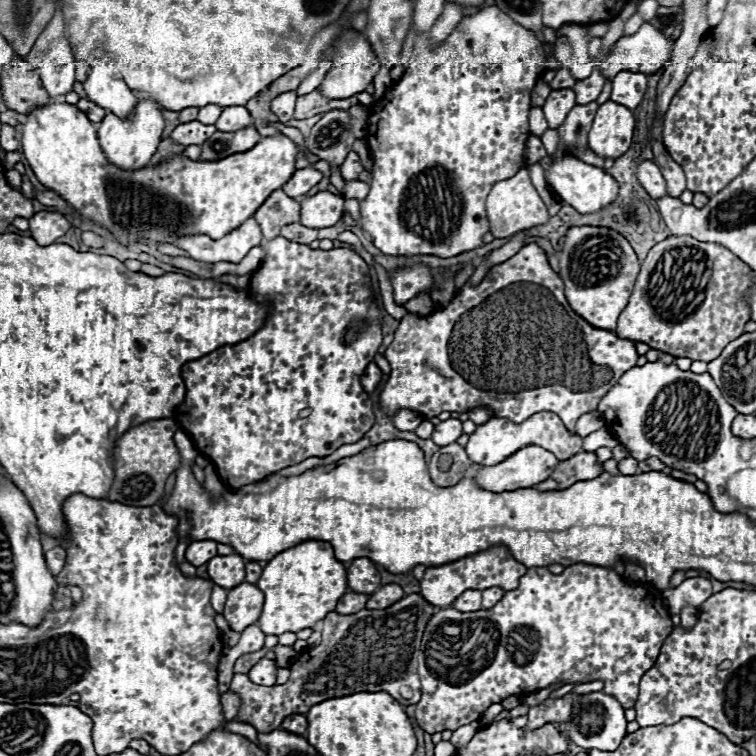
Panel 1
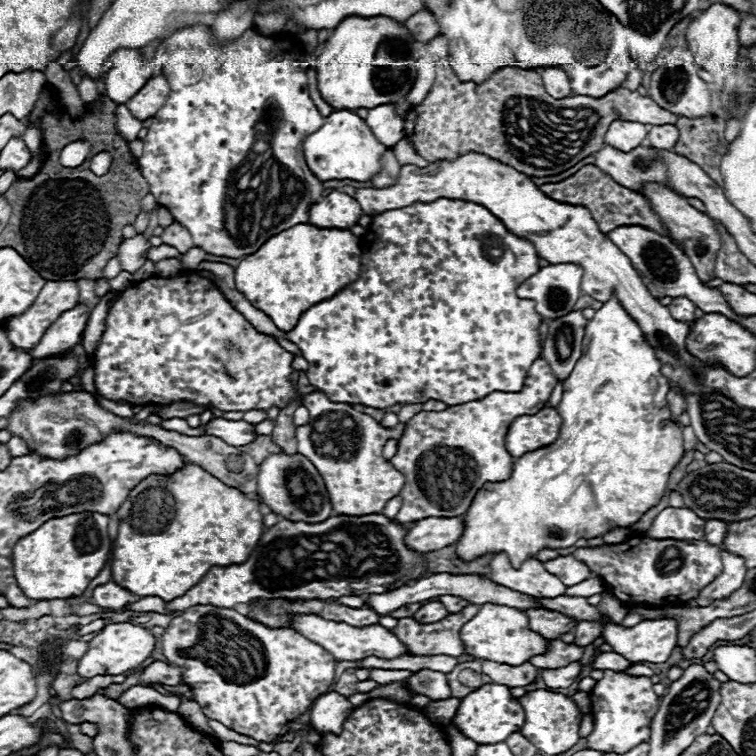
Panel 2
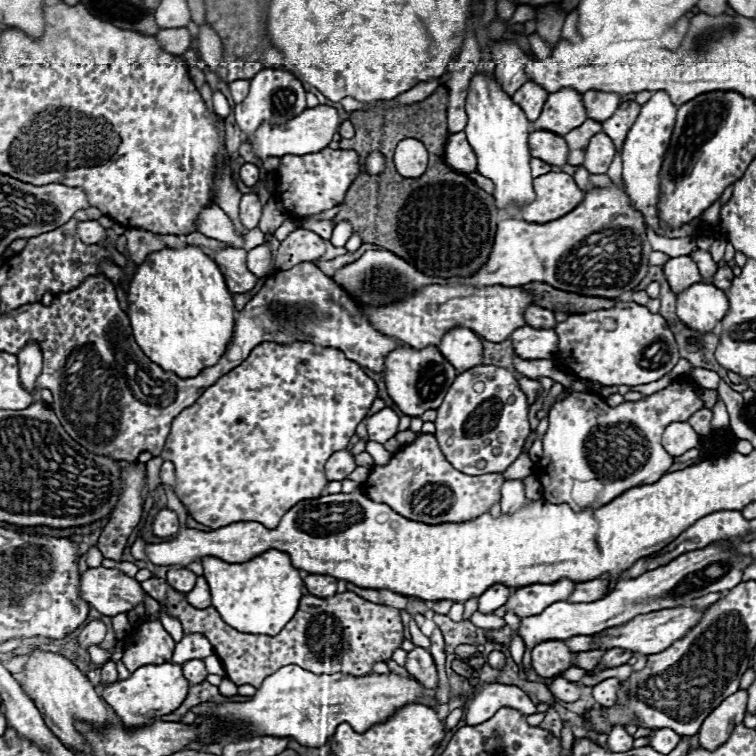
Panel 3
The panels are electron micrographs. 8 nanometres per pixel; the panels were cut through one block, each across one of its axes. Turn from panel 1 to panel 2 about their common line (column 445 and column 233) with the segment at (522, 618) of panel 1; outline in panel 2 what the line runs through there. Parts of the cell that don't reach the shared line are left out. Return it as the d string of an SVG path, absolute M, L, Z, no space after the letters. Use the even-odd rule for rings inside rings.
M210 604L188 608L166 628L162 636L162 652L168 662L178 664L184 670L184 680L192 688L194 700L208 718L218 720L226 728L258 742L274 742L288 722L300 718L312 702L334 684L336 660L320 644L314 644L288 628L270 630L264 624L254 624L232 608L218 608Z

